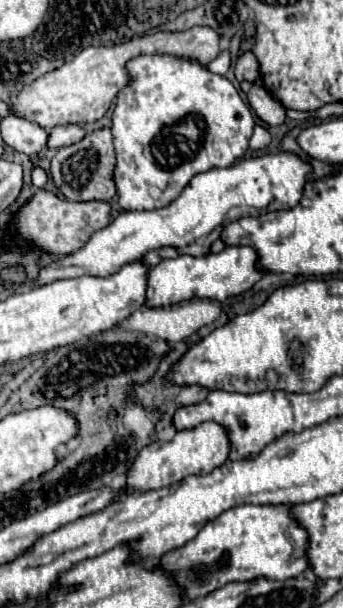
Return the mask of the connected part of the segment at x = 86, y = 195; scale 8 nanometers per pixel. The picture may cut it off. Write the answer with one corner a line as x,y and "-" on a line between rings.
109,128
93,130
81,142
67,148
59,148
51,160
51,178
59,188
59,192
71,202
91,202
91,200
109,202
117,194
113,170
115,170
115,148

